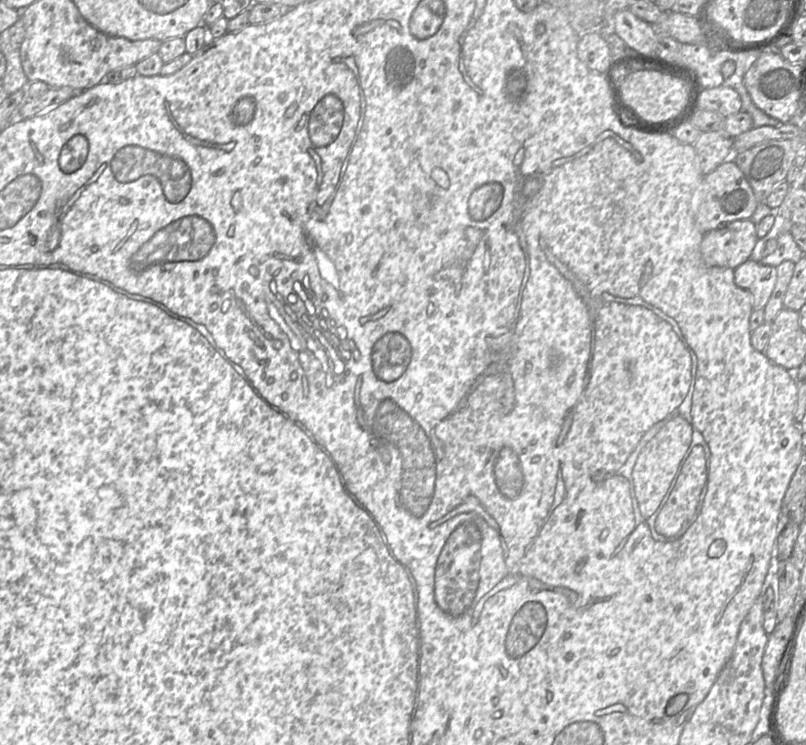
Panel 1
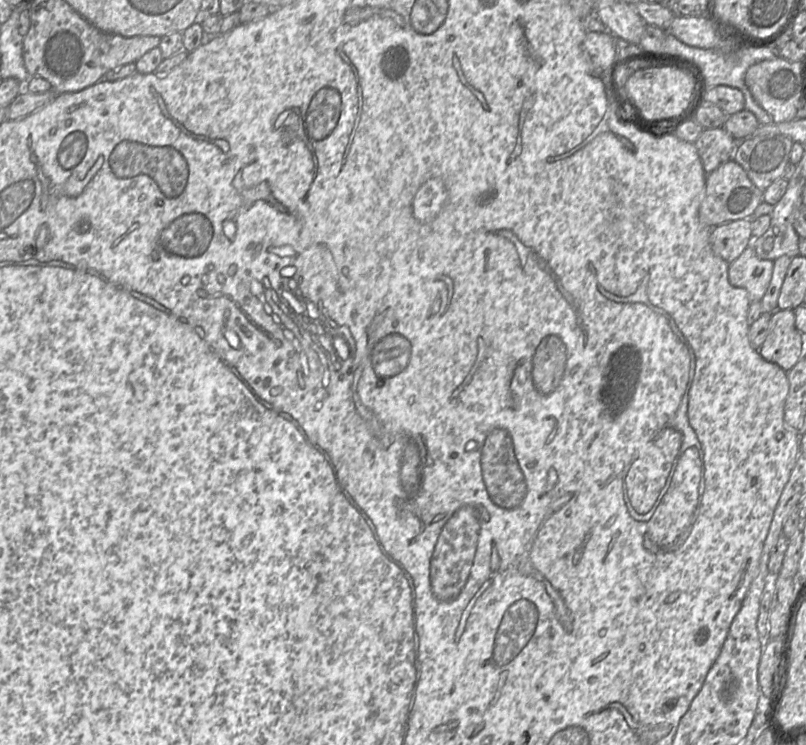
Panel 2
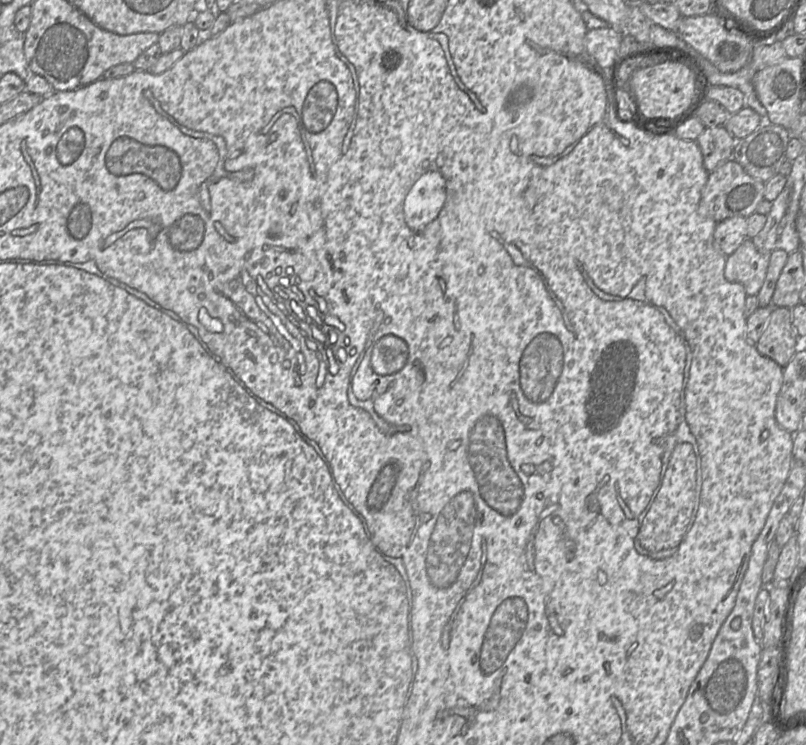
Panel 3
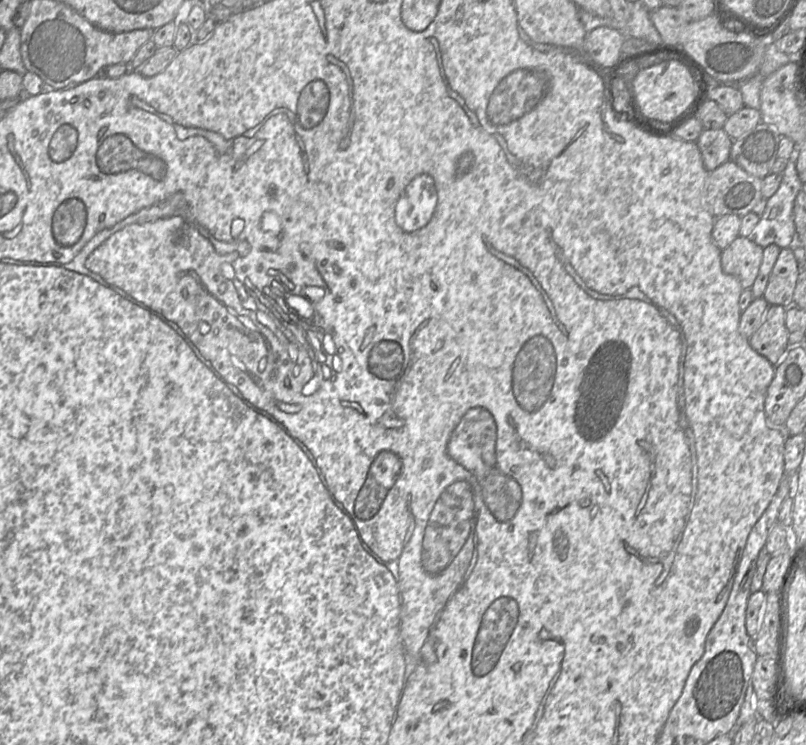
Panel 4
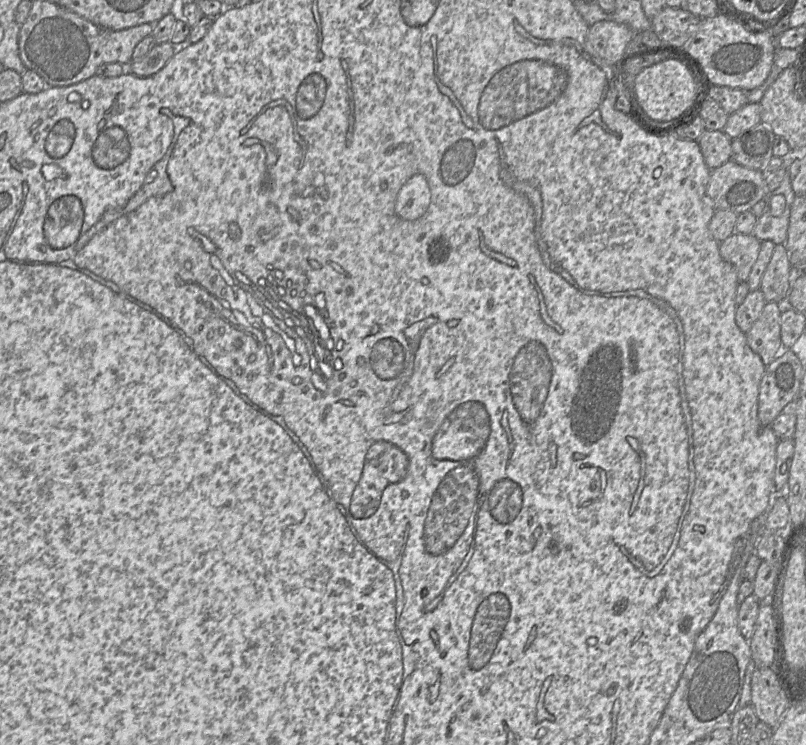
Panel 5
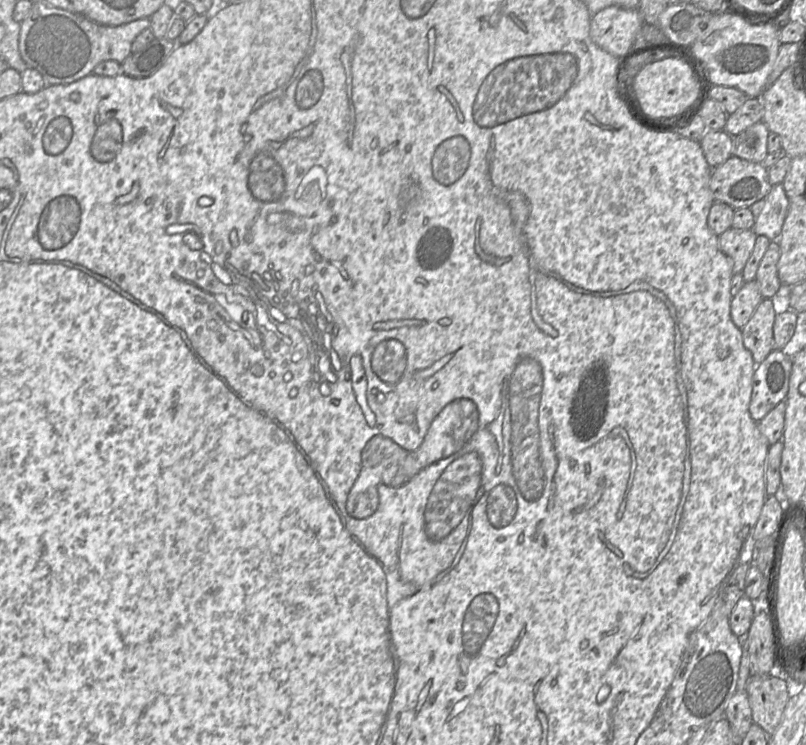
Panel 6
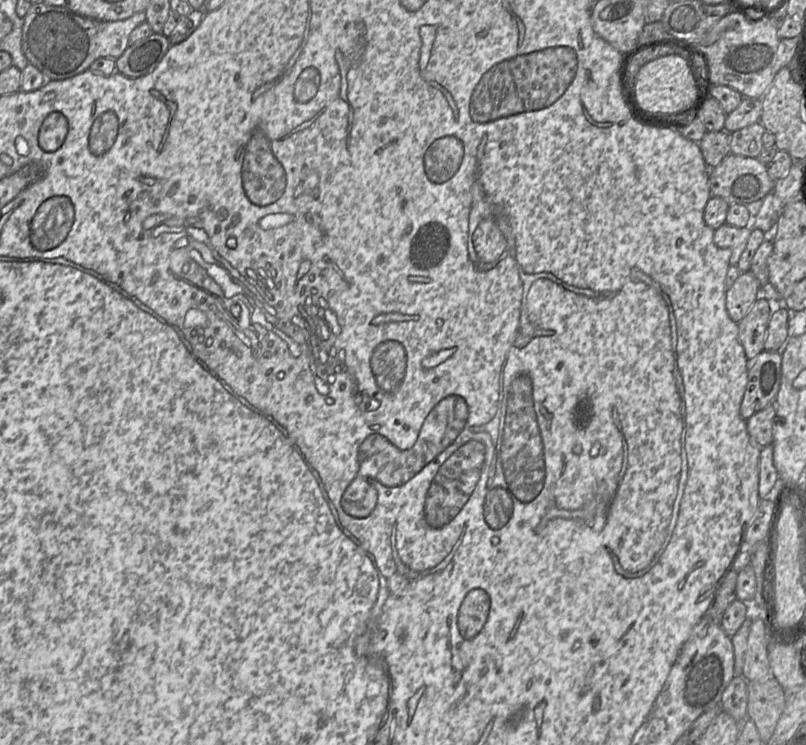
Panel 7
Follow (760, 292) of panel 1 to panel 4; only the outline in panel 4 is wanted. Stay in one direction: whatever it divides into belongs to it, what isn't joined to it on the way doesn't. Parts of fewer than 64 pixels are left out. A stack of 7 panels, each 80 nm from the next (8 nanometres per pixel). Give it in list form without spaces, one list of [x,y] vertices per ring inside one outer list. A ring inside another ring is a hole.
[[[739,235],[721,251],[722,270],[736,277],[743,289],[751,289],[763,258],[763,248]]]

